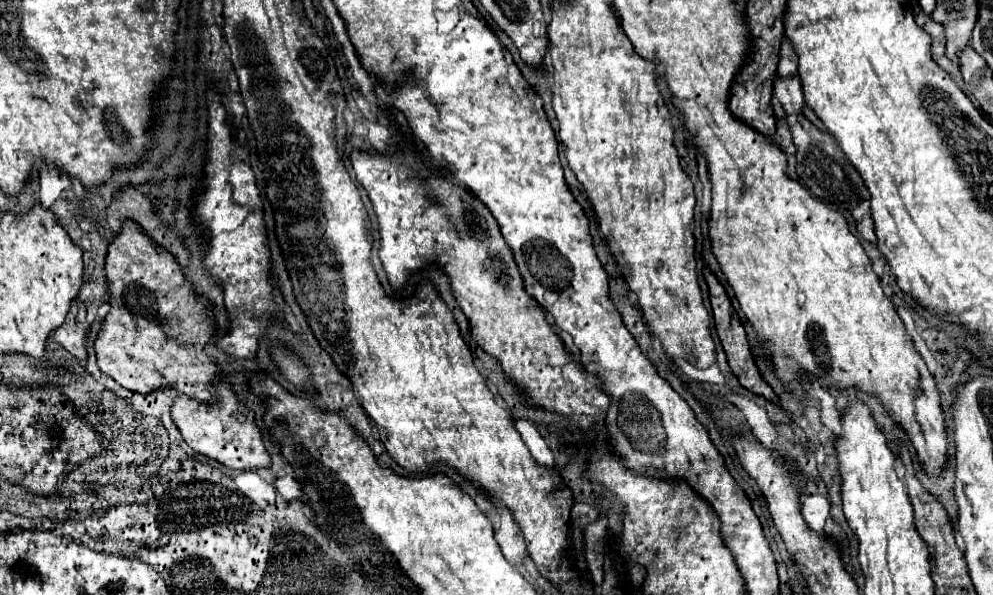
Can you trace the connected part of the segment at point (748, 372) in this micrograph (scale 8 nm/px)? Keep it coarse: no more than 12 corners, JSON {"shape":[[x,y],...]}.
{"shape":[[704,271],[716,331],[742,387],[778,403],[724,285]]}

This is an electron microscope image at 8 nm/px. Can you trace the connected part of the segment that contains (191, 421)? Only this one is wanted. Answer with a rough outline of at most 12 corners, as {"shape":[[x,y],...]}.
{"shape":[[180,395],[172,419],[196,453],[240,471],[270,467],[254,413]]}

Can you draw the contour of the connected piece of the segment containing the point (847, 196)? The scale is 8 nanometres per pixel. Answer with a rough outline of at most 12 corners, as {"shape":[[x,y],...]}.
{"shape":[[798,75],[774,81],[796,145],[800,183],[822,203],[850,207],[876,239],[870,193],[830,133],[800,111]]}

